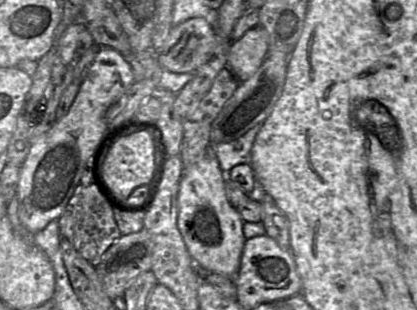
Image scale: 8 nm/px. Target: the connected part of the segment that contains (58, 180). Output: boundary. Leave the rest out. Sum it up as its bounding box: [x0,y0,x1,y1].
[17,46,135,234]

